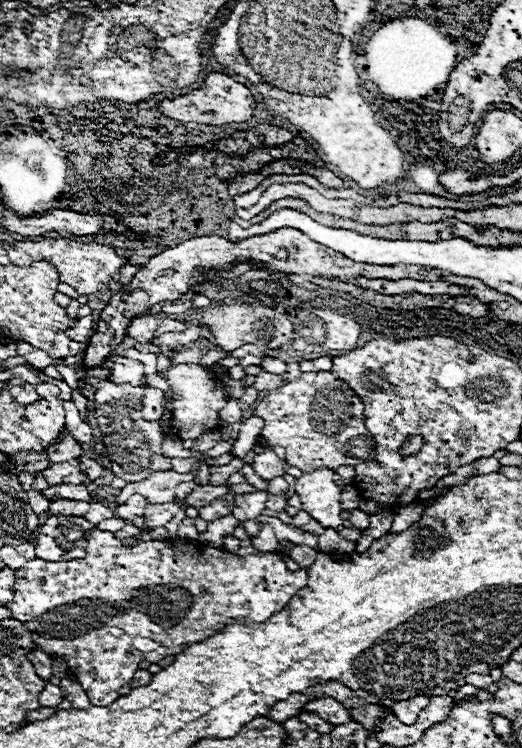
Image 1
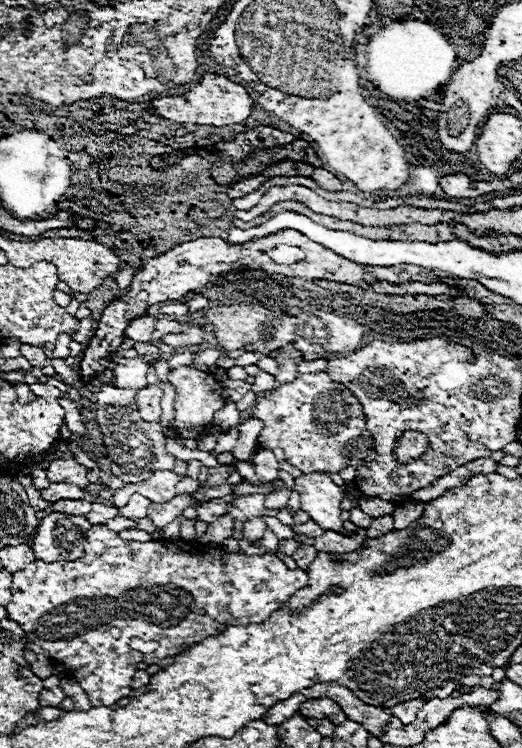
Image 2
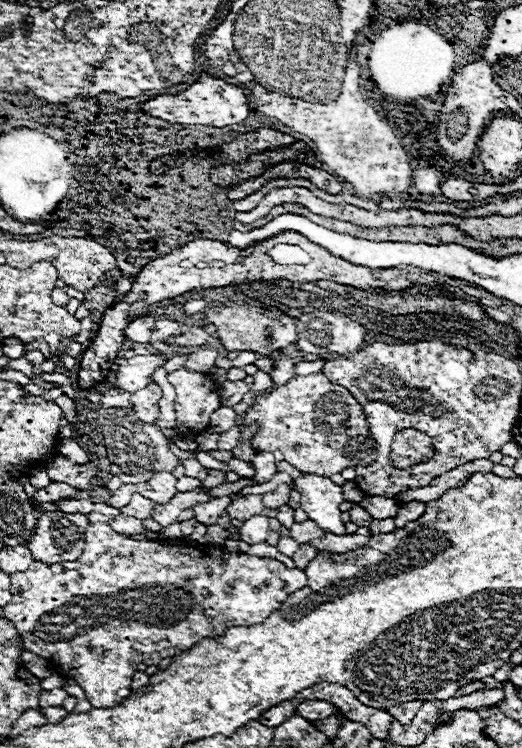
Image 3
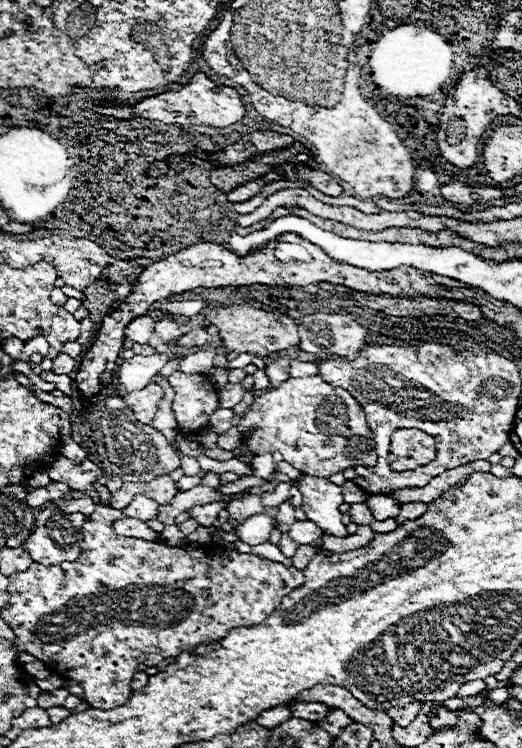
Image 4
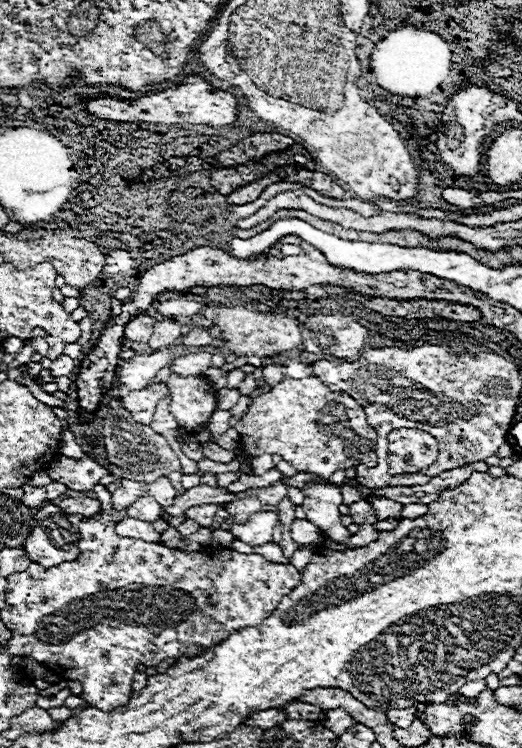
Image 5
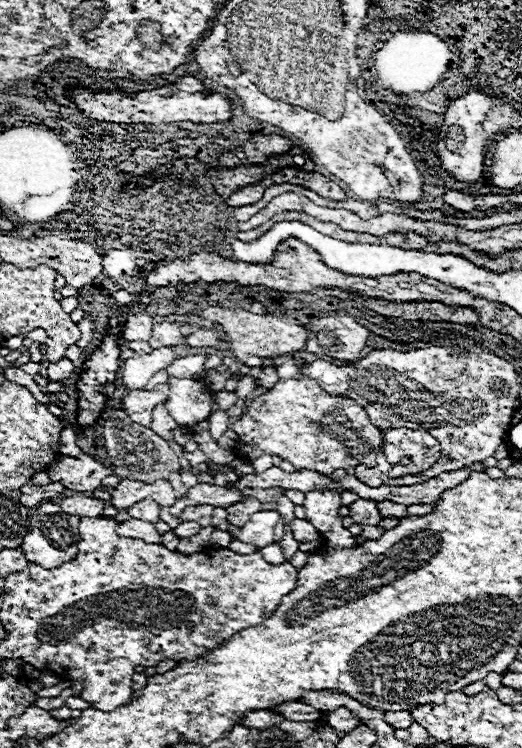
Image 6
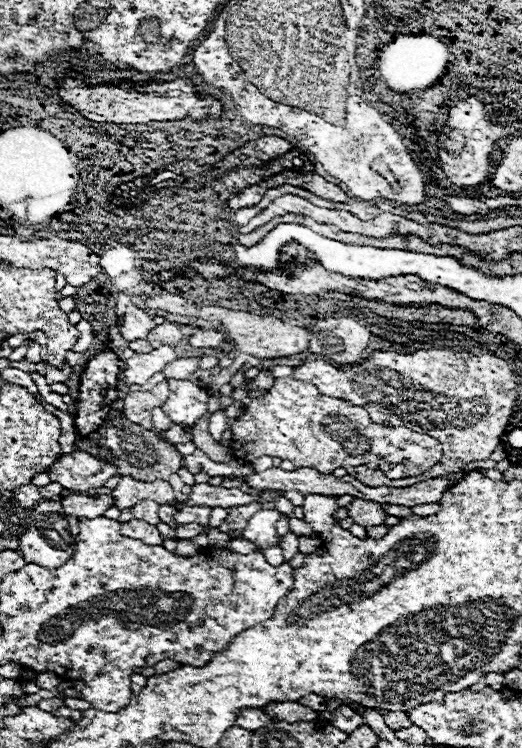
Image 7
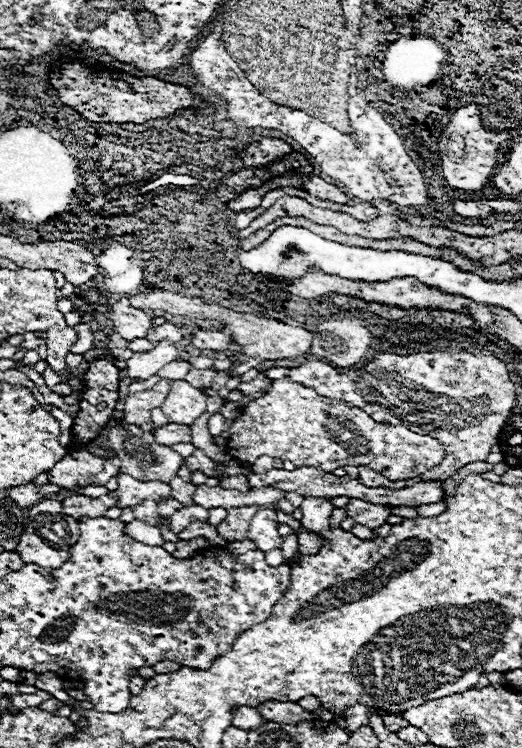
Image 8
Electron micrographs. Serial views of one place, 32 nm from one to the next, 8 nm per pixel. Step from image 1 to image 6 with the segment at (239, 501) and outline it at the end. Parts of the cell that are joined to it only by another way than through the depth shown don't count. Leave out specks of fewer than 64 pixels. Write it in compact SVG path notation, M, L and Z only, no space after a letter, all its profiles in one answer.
M248 498L248 500L244 500L244 502L236 502L236 504L228 506L226 510L228 510L228 518L226 518L226 520L228 520L230 524L234 524L234 526L244 526L254 512L260 512L260 510L262 510L262 502L256 500L256 498Z

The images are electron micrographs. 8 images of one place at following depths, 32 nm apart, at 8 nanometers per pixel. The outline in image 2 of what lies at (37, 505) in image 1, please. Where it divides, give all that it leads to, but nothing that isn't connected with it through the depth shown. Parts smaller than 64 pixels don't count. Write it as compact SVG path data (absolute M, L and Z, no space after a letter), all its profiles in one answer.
M33 486L28 487L25 491L29 498L29 504L35 512L42 511L48 506L49 503L40 497L39 491Z

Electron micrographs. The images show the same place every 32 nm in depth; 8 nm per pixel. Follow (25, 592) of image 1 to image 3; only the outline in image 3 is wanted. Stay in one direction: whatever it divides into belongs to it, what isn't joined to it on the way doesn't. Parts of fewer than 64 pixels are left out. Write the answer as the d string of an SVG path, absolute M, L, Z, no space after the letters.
M90 524L84 530L84 552L78 560L74 562L58 562L58 564L42 564L42 562L32 562L24 572L14 572L10 574L10 594L12 600L4 606L4 618L12 620L12 624L18 626L18 632L22 636L24 642L24 650L30 650L42 658L46 658L50 662L52 668L56 668L58 672L64 672L68 678L74 678L86 692L86 698L92 706L100 708L110 708L112 704L118 704L120 700L130 696L130 680L136 672L136 664L148 664L148 666L156 666L162 658L168 656L178 656L180 652L192 648L194 644L202 642L204 638L216 638L222 636L226 632L226 628L230 626L250 626L250 624L260 624L264 622L274 610L278 610L282 606L282 602L296 590L306 586L307 577L304 570L300 568L286 568L282 562L274 560L274 558L260 558L260 556L248 556L248 554L240 554L240 552L226 552L222 548L204 548L198 550L190 544L168 544L168 542L160 542L160 540L132 540L132 538L124 538L120 534L116 534L114 530L110 530L108 524Z

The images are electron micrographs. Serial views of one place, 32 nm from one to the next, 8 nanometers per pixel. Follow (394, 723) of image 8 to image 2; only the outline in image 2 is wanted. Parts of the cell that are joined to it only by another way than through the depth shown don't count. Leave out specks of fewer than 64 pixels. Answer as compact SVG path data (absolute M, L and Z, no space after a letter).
M414 698L414 700L408 700L404 704L396 704L394 708L390 708L390 714L396 716L402 724L412 724L416 720L416 714L418 710L426 704L426 700L422 698Z

